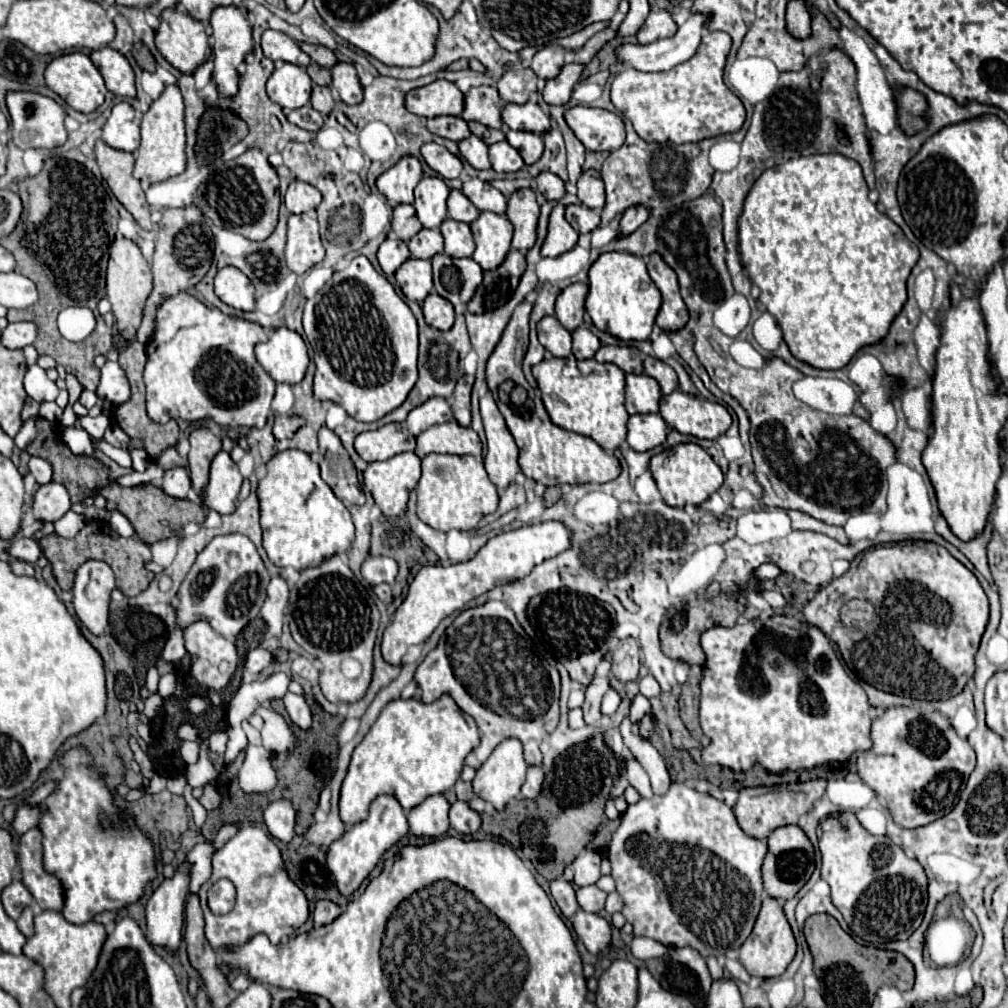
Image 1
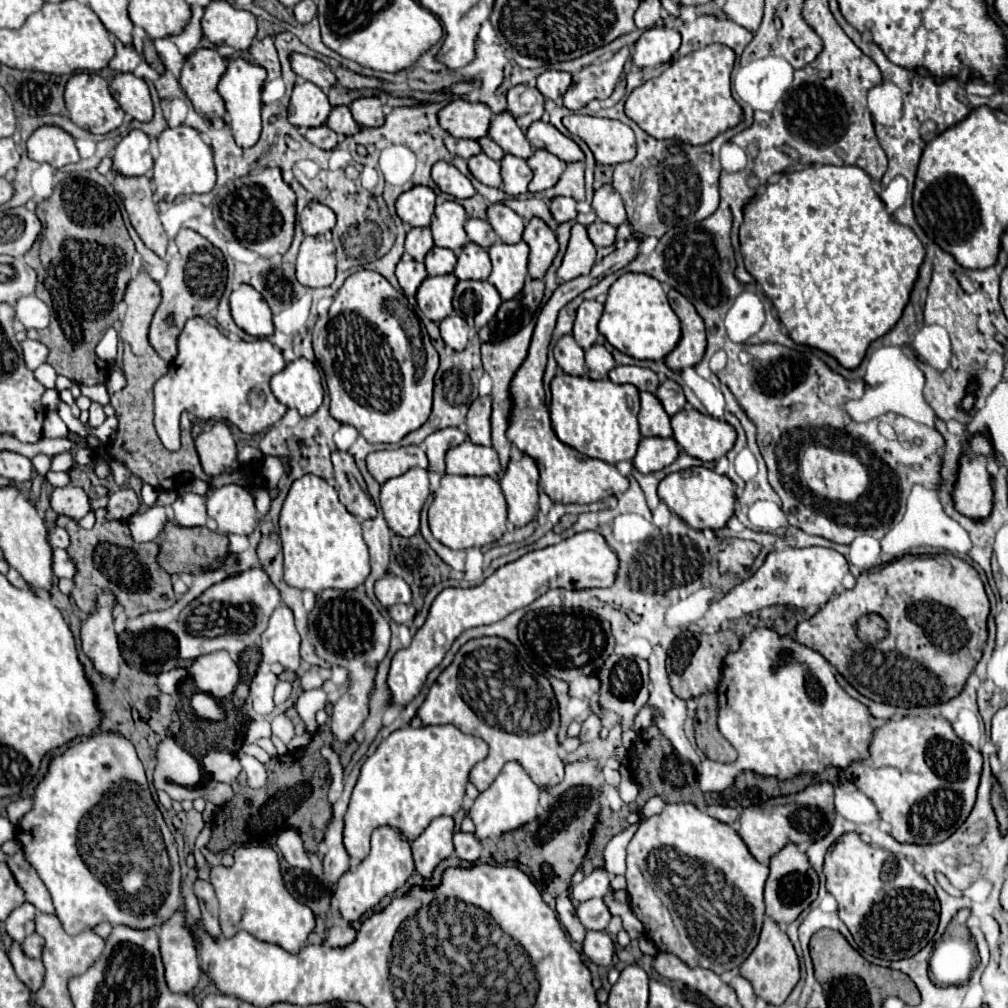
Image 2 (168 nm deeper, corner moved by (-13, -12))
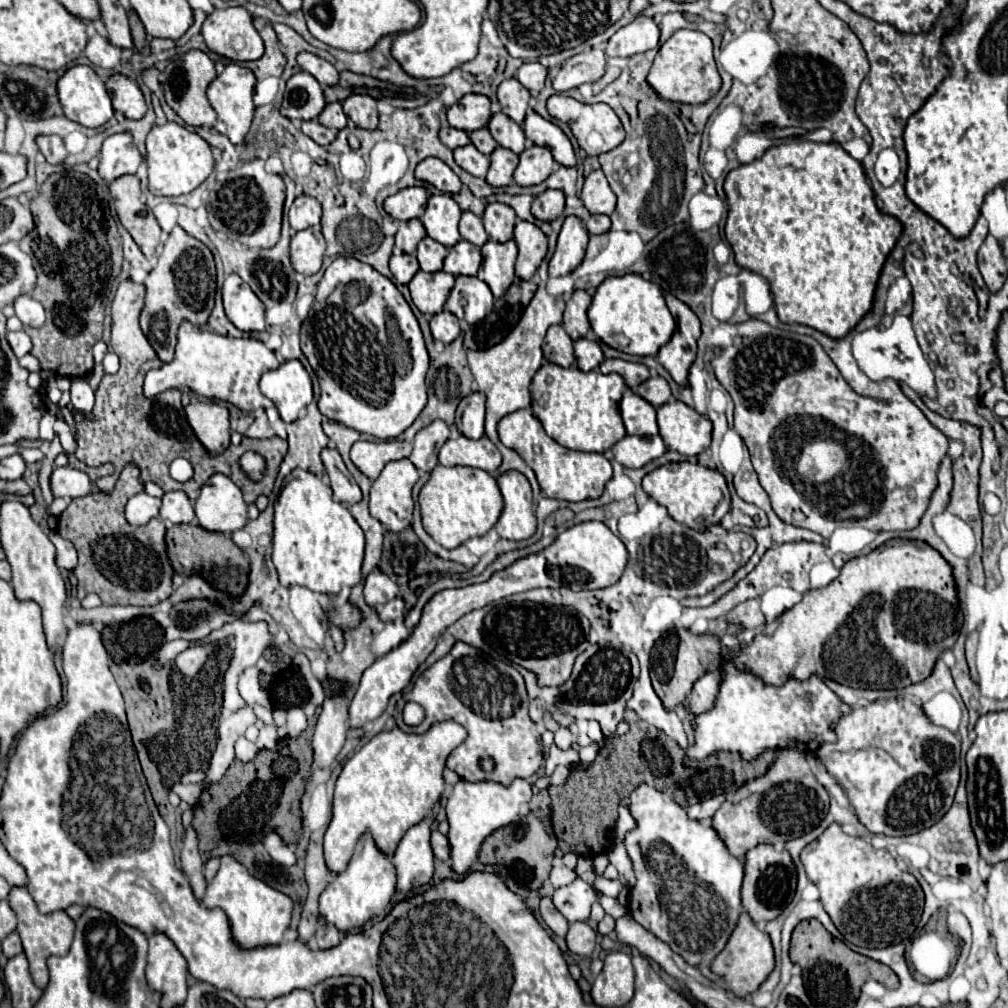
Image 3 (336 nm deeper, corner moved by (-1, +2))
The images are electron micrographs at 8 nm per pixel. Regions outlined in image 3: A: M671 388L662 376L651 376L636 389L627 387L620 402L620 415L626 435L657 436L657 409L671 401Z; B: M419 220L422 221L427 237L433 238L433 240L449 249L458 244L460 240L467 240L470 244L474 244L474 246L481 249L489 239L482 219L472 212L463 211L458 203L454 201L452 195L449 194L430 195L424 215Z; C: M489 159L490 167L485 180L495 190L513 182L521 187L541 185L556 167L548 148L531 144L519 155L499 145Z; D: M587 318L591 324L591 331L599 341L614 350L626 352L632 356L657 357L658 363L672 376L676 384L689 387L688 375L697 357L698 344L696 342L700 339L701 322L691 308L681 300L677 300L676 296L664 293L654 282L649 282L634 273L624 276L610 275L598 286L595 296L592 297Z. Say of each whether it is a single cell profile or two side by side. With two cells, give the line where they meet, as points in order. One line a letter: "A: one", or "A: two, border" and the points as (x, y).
A: two, border (634, 389), (638, 395), (656, 409)
B: two, border (463, 211), (458, 222), (458, 230), (463, 239)
C: two, border (519, 155), (517, 166), (512, 173), (514, 181)
D: two, border (664, 293), (664, 301), (675, 321), (675, 327), (668, 341), (658, 350), (657, 356)

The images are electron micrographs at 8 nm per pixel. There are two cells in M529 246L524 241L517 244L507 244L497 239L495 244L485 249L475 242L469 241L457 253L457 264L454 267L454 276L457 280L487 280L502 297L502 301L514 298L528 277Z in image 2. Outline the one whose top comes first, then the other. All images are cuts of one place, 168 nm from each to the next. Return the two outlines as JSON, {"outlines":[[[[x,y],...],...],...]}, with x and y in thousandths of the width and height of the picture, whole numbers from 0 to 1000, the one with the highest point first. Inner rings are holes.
{"outlines":[[[[493,237],[483,246],[488,261],[488,269],[483,279],[498,295],[498,299],[510,296],[524,275],[525,244],[520,239],[503,242]]],[[[465,239],[453,251],[450,274],[453,278],[483,278],[488,269],[486,253],[478,244]]]]}

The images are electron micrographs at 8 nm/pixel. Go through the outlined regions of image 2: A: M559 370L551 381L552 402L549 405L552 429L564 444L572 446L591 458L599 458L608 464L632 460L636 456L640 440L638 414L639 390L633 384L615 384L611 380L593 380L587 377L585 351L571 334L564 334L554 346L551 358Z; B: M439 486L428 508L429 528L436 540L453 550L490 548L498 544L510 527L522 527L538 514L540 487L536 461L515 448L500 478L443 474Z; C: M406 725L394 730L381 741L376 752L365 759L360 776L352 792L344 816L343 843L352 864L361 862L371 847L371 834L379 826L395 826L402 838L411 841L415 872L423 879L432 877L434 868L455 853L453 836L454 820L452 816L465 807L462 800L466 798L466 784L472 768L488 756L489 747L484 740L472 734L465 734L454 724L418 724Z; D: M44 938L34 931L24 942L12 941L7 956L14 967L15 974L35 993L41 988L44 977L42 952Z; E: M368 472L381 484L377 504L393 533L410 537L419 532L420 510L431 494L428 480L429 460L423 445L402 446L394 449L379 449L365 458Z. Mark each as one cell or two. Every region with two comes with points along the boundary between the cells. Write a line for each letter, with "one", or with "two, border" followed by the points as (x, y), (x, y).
A: two, border (559, 370), (572, 375), (586, 376)
B: two, border (499, 478), (498, 483), (506, 502), (506, 516), (510, 526)
C: two, border (451, 817), (449, 815), (436, 817), (411, 841)
D: two, border (21, 942), (21, 948), (28, 955), (40, 958)
E: two, border (427, 470), (419, 466), (410, 467), (406, 471), (386, 479), (381, 484)

